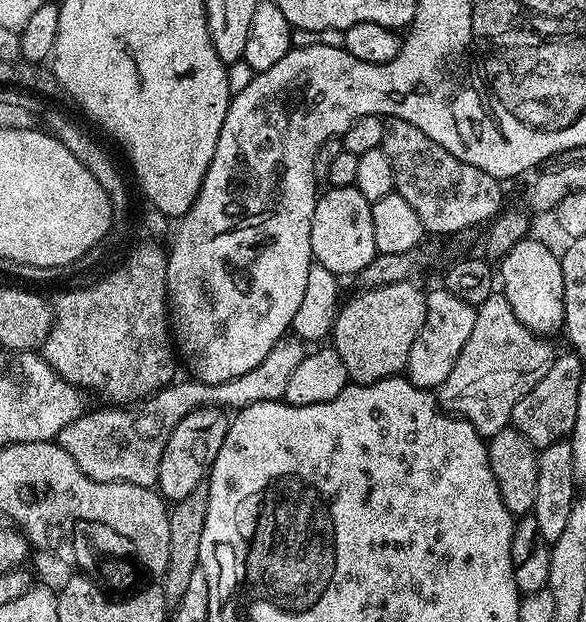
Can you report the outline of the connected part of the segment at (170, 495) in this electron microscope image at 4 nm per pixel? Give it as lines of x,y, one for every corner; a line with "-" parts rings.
202,406
189,412
189,416
185,416
185,420
177,424
177,428
173,428
165,444
165,452
161,456
157,483
159,493
168,503
174,504
185,500
185,496
189,496
189,492
193,492
197,484
205,481
207,475
211,473
211,465
217,452
221,452
221,444
225,440
228,425
228,415
220,407

